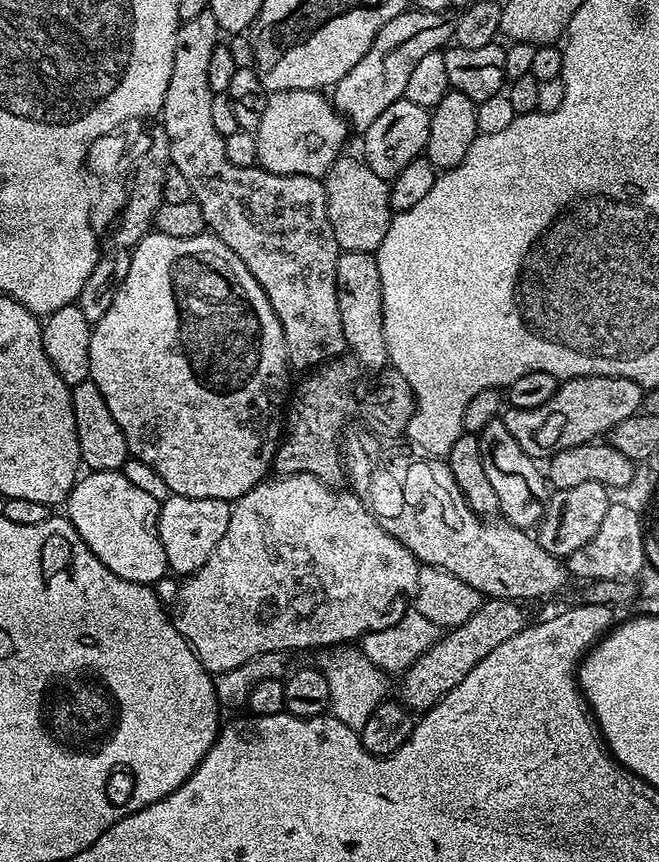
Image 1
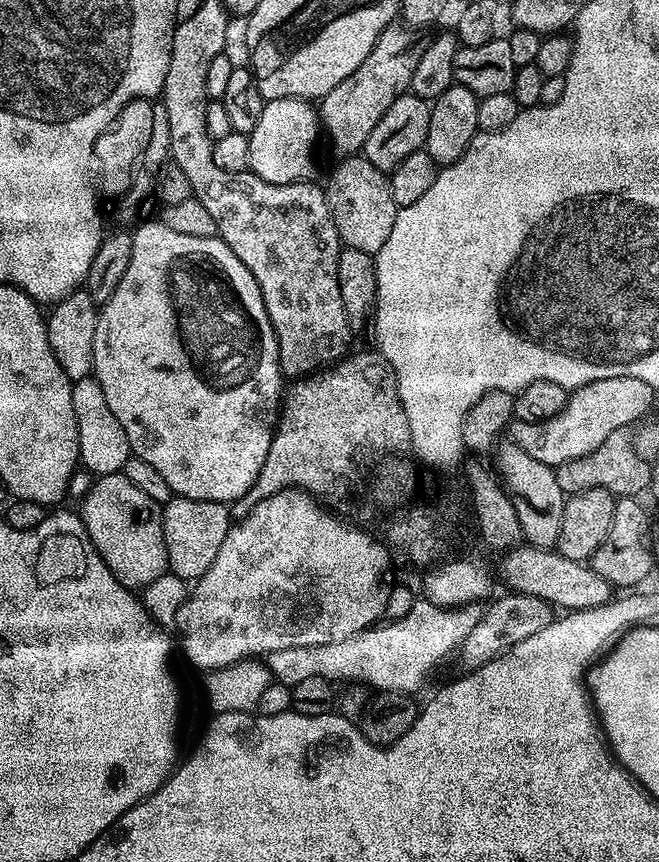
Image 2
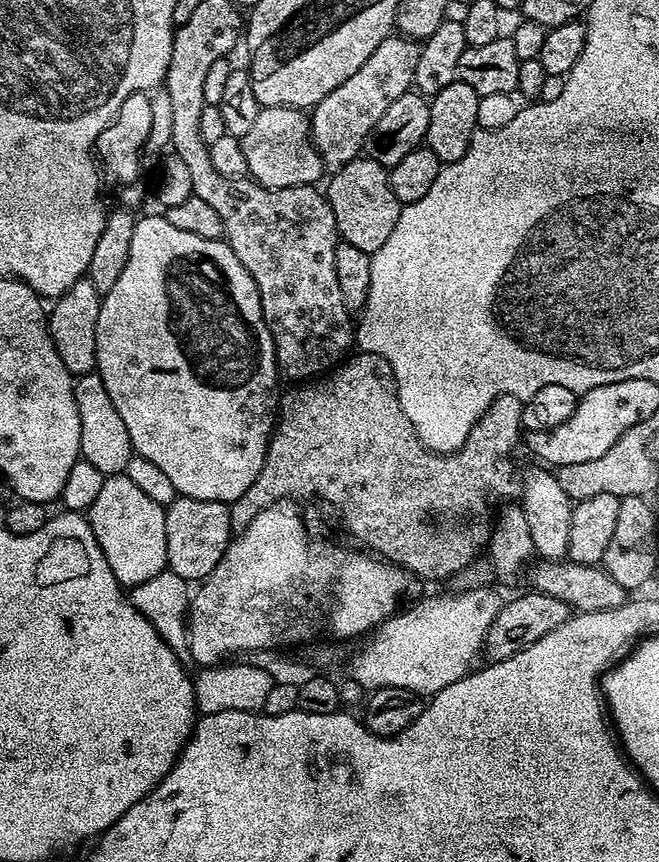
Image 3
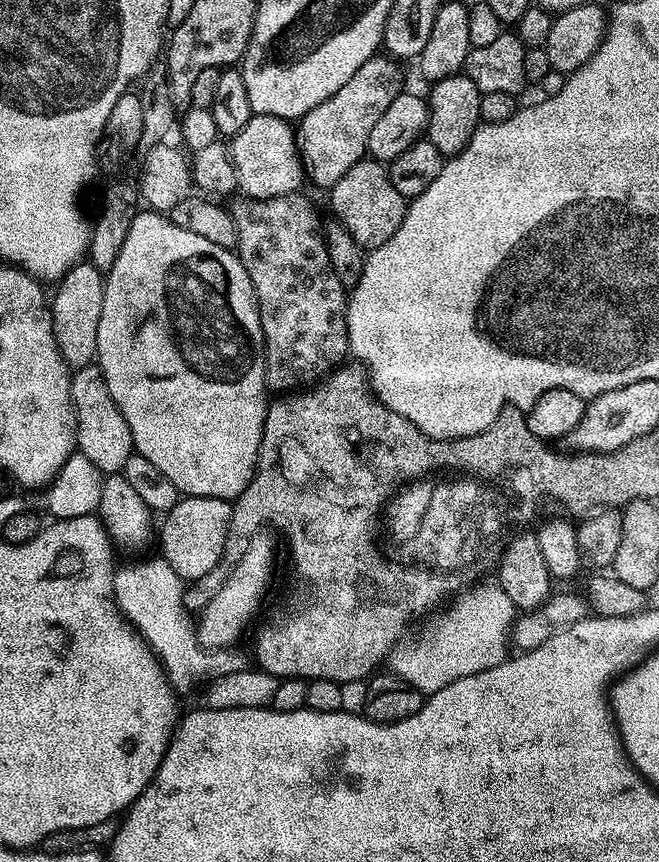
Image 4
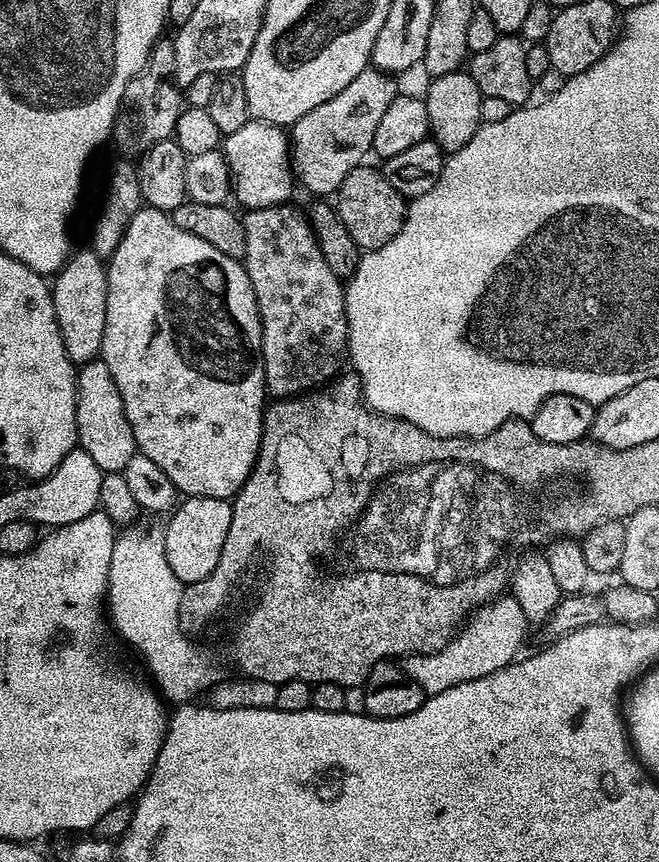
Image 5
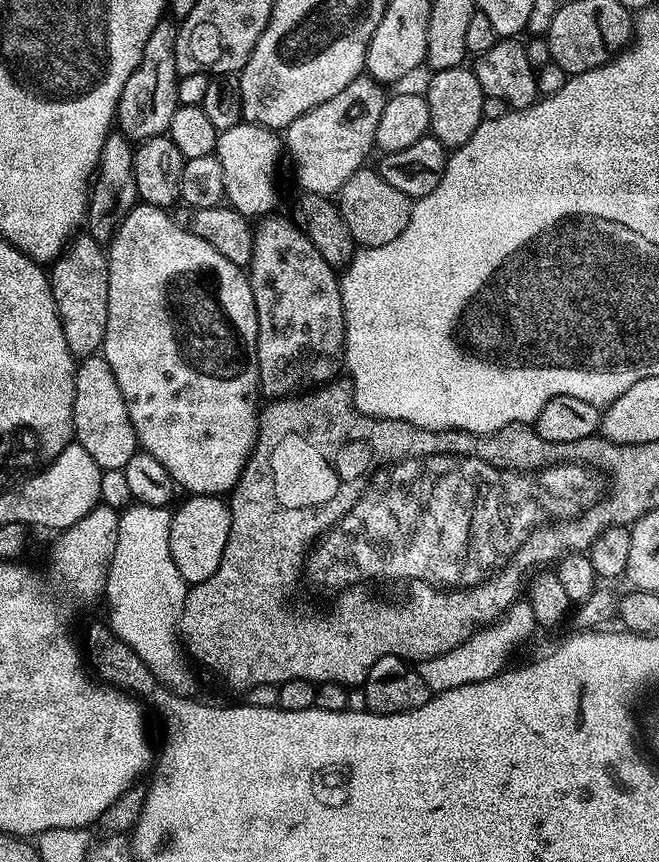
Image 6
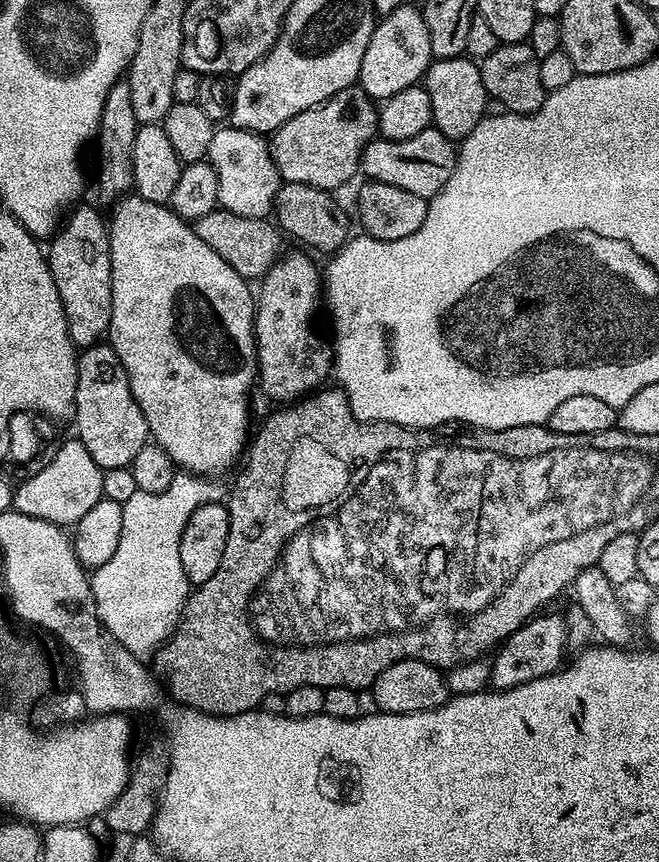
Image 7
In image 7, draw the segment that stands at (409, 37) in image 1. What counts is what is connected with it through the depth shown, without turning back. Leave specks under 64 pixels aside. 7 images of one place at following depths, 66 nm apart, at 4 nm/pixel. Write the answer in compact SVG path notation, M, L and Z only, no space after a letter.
M353 86L302 114L294 114L290 122L271 133L272 161L287 183L333 190L360 172L360 156L377 132L377 105L363 88Z

